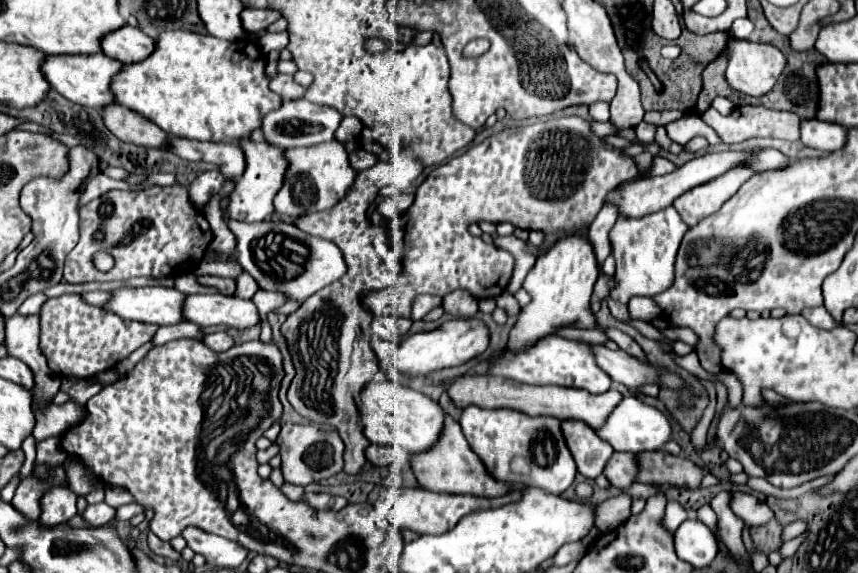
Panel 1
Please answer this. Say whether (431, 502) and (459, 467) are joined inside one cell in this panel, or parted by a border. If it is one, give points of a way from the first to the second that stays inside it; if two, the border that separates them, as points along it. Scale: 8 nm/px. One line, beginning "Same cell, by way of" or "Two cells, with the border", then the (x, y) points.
Two cells, with the border (421, 488), (437, 493), (474, 495), (475, 497), (482, 498), (497, 498), (508, 493)

